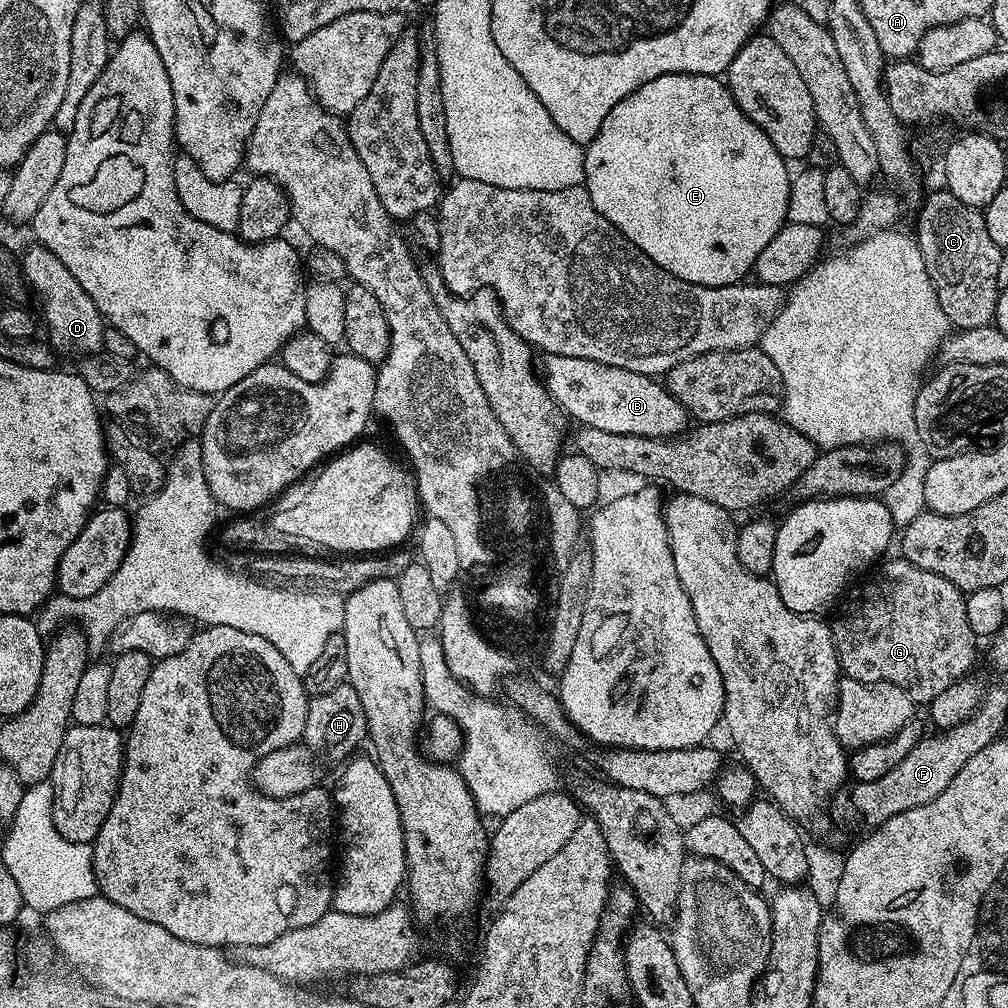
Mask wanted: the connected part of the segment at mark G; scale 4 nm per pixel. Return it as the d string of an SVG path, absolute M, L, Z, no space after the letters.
M885 559L867 577L869 580L849 602L848 609L836 621L831 621L836 657L841 673L847 679L867 684L877 684L885 680L894 686L902 686L902 690L910 694L917 706L927 706L934 698L938 698L938 694L942 694L942 690L965 679L971 673L968 671L976 660L978 637L974 630L970 630L970 622L966 622L965 593L958 586L954 586L954 582L950 582L945 576L914 566L909 560L895 559Z

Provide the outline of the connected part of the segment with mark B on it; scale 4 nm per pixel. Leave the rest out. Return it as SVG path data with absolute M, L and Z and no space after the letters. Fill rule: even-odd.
M545 355L543 359L542 379L545 388L556 401L561 413L569 417L572 415L577 425L606 430L610 434L671 438L681 435L689 423L687 410L670 395L659 379L586 358Z

